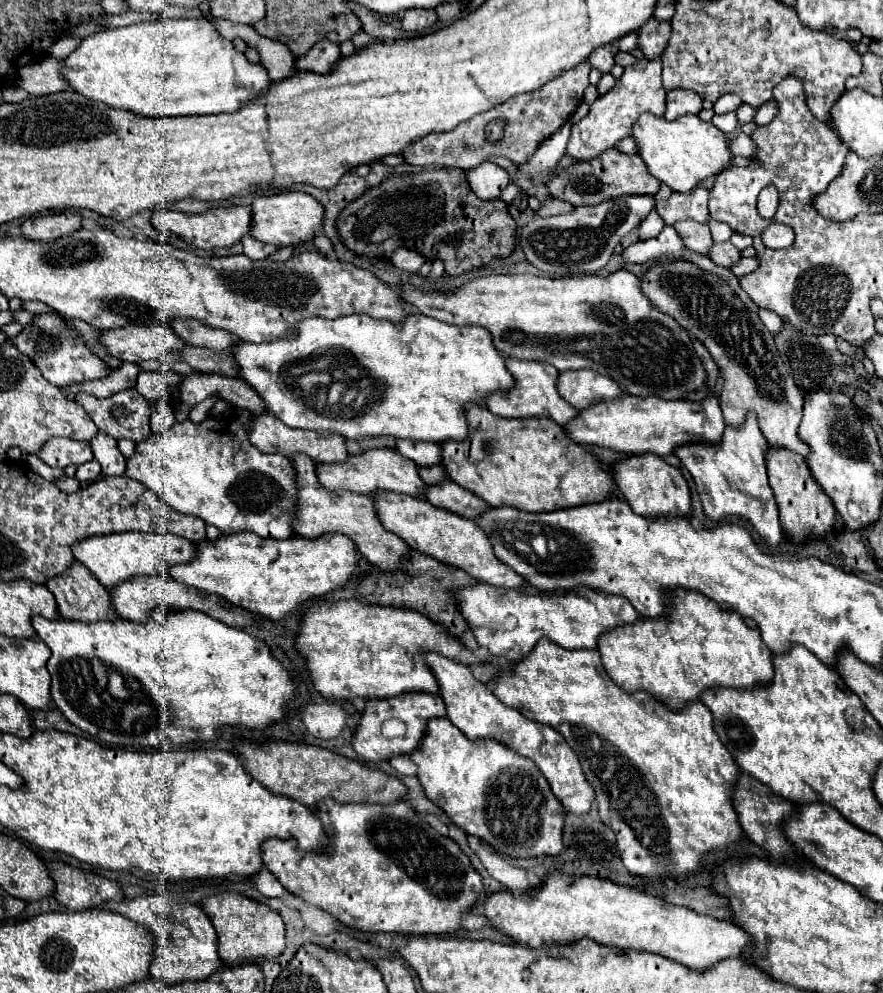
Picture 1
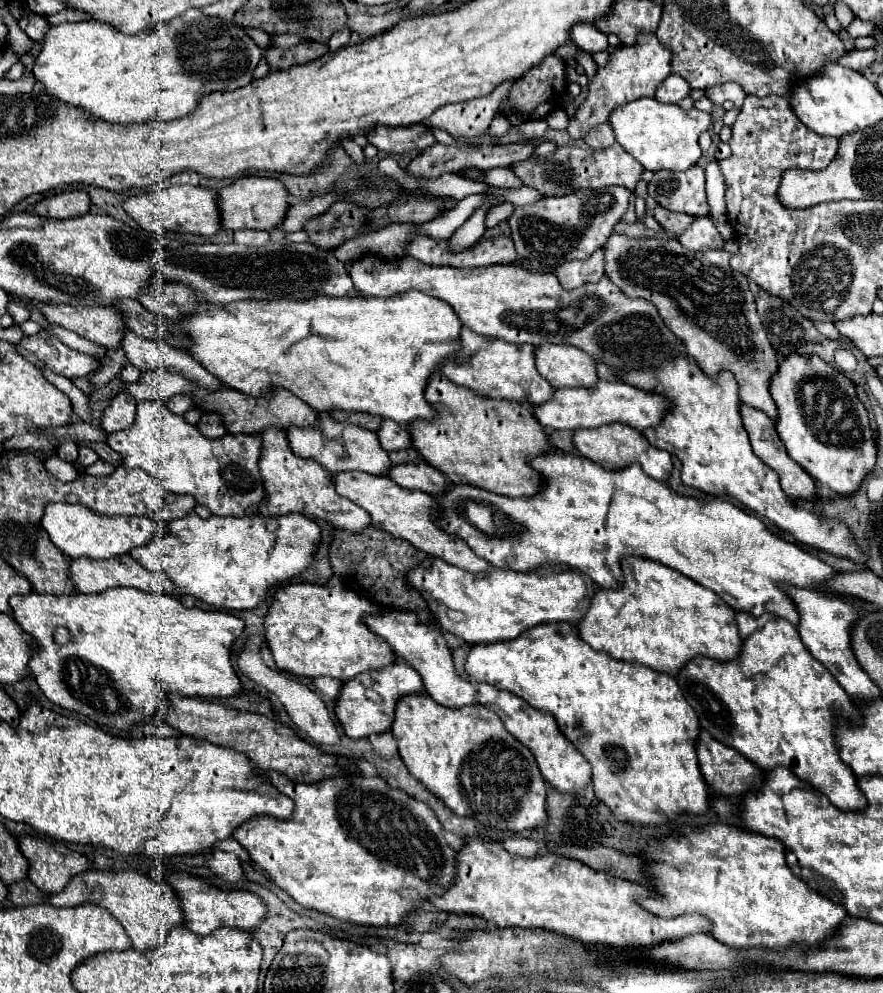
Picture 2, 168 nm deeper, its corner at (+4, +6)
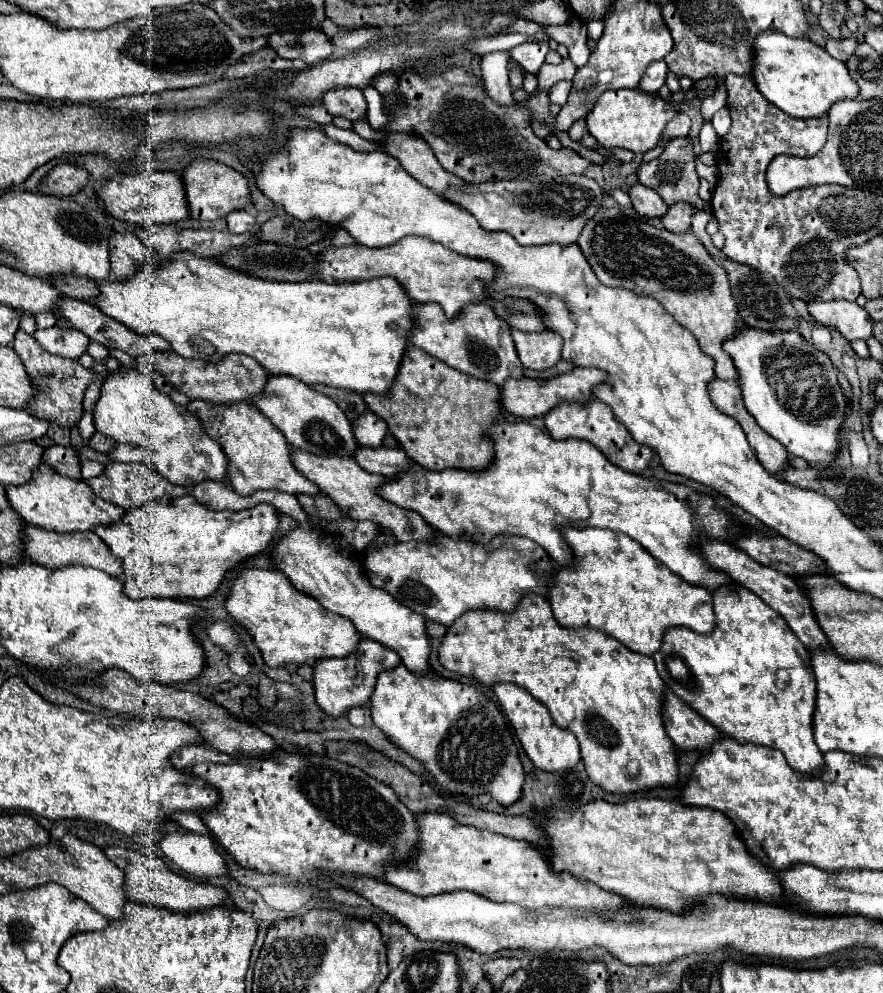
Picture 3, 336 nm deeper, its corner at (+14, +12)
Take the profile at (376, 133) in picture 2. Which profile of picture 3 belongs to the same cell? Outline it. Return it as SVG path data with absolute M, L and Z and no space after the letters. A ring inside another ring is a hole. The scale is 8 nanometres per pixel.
M341 88L331 90L323 98L323 106L331 116L343 116L351 122L367 120L367 102L361 90Z

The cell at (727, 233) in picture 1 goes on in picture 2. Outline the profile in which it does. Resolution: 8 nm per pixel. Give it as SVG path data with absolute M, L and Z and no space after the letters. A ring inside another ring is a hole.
M713 158L709 166L705 168L707 174L707 198L711 206L711 220L715 224L727 222L727 212L725 212L725 180L723 172L719 168L719 160Z

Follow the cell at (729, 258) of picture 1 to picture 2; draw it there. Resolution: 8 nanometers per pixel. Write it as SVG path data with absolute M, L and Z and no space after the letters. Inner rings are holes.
M697 216L693 224L683 234L677 236L677 240L689 250L701 250L703 246L713 246L713 248L723 246L723 240L709 216Z

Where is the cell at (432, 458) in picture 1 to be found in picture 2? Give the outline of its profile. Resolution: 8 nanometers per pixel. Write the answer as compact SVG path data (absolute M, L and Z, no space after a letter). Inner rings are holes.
M385 418L377 430L379 436L379 444L383 450L391 452L391 450L401 450L401 448L409 448L411 446L411 436L409 430L405 426L399 426L397 422L391 422L389 418Z

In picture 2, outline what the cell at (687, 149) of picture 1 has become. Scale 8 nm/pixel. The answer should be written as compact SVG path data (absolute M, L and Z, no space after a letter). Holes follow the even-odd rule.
M639 98L611 112L609 124L615 132L615 140L629 152L643 168L673 170L681 172L697 164L701 158L701 148L697 136L709 128L709 112L697 108L683 110L677 104L661 104L655 98Z

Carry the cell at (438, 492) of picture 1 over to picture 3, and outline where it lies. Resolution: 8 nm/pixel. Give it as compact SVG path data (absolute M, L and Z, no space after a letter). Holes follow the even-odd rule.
M359 448L355 452L355 460L361 468L365 468L367 472L373 474L383 474L385 478L393 478L399 476L401 472L405 472L405 468L411 468L411 460L403 450L393 450L393 448Z

